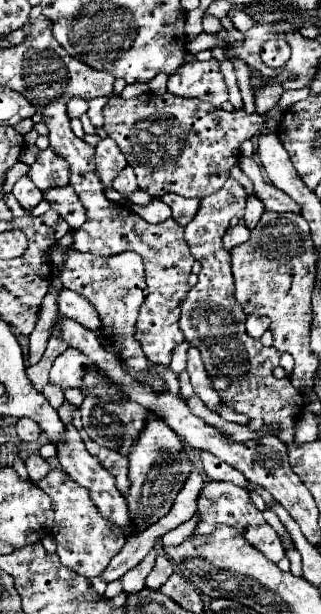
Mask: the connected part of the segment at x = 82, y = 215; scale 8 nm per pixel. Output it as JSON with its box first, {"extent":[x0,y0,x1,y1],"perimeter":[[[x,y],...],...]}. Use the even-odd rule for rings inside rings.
{"extent":[44,185,86,229],"perimeter":[[[66,185],[66,187],[52,187],[44,193],[44,199],[50,203],[50,207],[68,221],[72,229],[78,229],[86,221],[86,211],[76,195],[76,191]]]}

